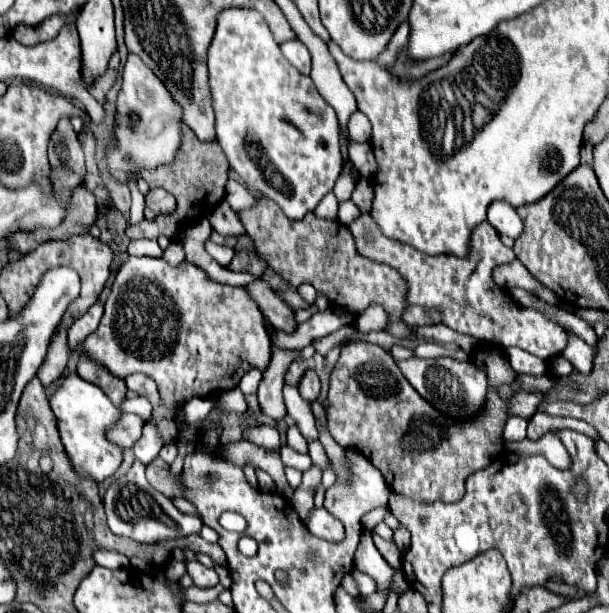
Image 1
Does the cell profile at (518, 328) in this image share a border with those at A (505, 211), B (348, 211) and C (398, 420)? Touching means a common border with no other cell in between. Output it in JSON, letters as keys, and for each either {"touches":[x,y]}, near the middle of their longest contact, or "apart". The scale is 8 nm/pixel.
{"A":{"touches":[494,228]},"B":{"touches":[355,219]},"C":{"touches":[492,343]}}

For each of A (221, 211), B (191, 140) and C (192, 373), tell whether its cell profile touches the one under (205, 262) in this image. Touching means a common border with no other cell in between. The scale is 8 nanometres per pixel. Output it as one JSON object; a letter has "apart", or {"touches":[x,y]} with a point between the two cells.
{"A":{"touches":[209,224]},"B":{"touches":[193,223]},"C":{"touches":[211,278]}}

